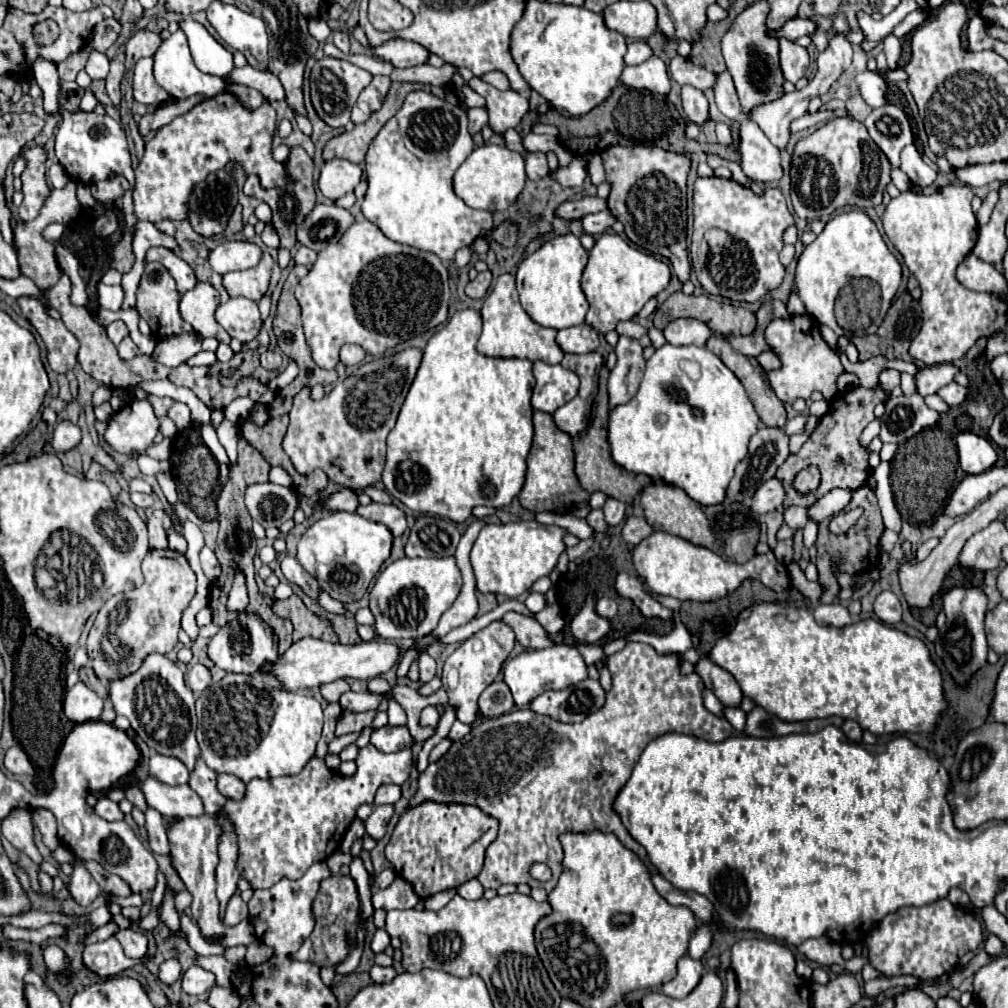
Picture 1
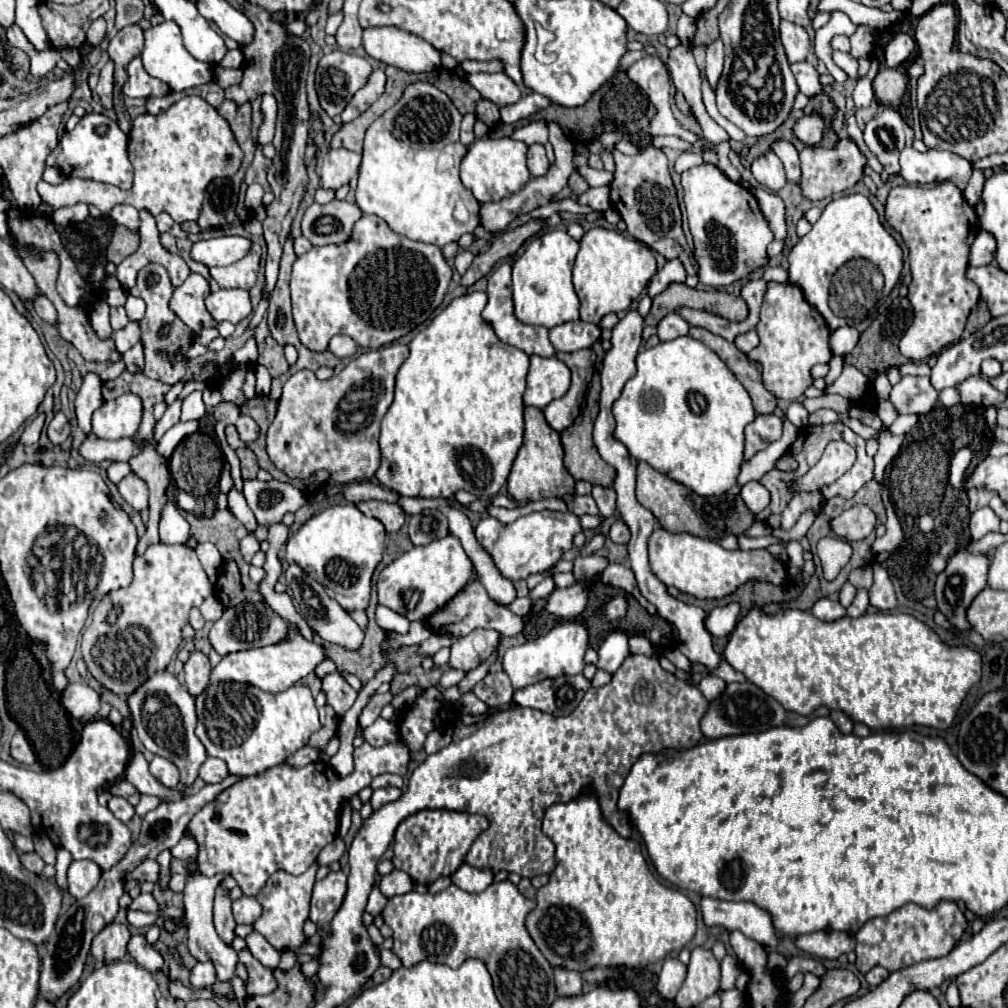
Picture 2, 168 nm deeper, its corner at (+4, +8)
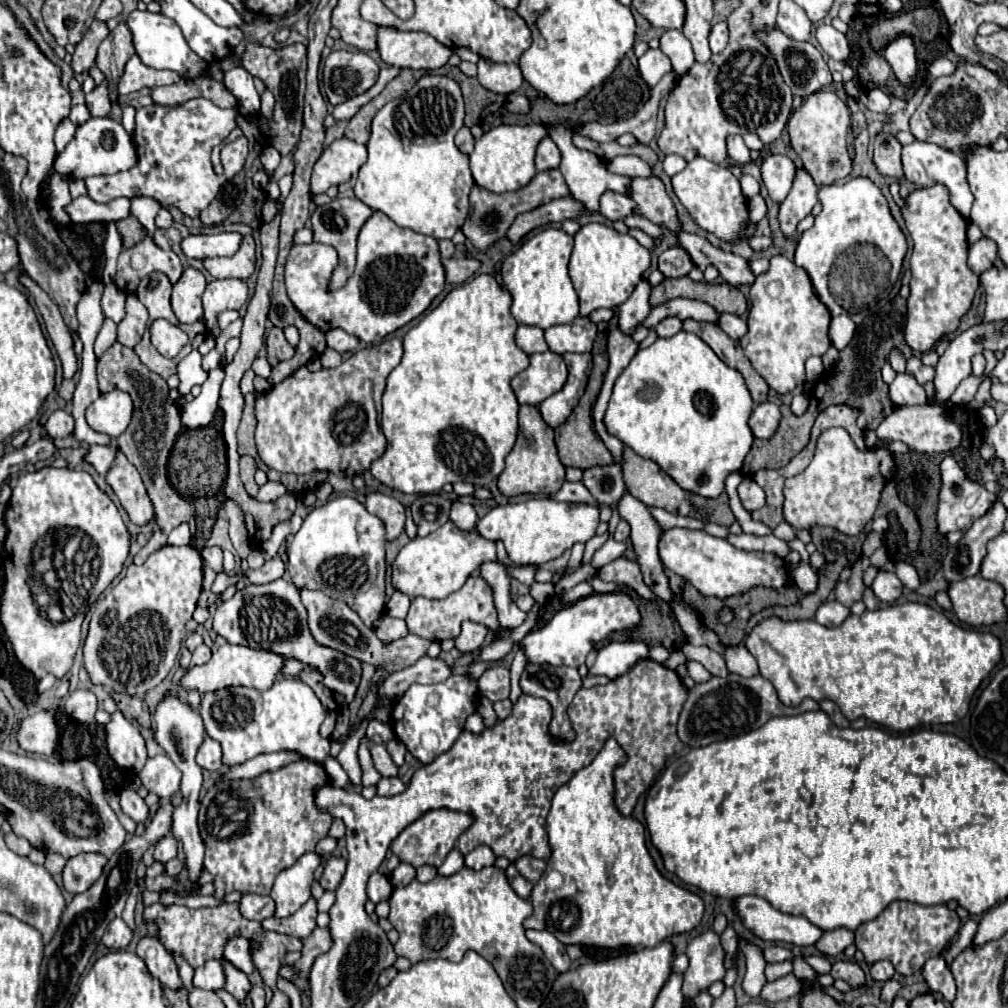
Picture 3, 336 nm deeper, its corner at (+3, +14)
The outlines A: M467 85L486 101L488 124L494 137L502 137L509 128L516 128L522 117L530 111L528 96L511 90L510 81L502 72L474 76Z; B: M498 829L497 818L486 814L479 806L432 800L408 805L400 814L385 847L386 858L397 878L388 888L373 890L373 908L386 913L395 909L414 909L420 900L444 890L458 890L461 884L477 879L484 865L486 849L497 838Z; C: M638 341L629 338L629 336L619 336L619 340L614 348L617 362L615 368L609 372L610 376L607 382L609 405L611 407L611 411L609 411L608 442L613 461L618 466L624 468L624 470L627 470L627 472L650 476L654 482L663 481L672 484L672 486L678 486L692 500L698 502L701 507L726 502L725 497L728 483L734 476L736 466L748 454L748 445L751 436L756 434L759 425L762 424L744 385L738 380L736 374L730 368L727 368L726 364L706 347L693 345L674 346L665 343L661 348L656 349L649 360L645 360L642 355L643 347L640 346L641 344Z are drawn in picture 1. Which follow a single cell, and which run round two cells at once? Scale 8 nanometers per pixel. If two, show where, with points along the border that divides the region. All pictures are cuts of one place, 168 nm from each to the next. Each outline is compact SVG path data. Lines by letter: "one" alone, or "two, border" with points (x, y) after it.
A: two, border (480, 77), (498, 89), (510, 89)
B: two, border (397, 877), (402, 877), (407, 881), (421, 899)
C: two, border (645, 360), (643, 373), (636, 390), (627, 401), (620, 402), (611, 407)

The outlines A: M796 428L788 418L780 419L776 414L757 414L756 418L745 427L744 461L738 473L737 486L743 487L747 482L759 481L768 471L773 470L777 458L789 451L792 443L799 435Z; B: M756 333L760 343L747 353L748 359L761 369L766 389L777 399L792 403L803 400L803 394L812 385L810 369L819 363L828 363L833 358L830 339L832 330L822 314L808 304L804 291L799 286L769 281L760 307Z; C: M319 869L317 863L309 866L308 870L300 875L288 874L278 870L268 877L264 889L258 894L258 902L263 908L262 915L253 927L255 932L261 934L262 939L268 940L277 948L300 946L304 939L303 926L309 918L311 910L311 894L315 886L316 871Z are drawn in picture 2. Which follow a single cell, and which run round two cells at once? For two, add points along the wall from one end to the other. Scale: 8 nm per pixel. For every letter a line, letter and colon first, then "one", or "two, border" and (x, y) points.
A: two, border (783, 419), (781, 435), (764, 449), (744, 461)
B: one
C: one

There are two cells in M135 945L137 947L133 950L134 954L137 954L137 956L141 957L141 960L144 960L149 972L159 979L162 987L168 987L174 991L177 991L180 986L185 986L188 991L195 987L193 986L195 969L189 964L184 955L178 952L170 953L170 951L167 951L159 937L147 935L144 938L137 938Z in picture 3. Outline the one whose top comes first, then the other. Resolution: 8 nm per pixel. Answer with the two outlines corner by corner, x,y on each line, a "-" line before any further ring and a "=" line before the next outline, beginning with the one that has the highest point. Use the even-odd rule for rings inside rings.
147,935
144,938
137,938
135,945
137,947
133,950
134,954
144,960
149,972
159,979
162,987
177,991
182,986
175,960
170,951
165,949
159,937
=
171,953
173,956
173,960
175,960
175,964
177,965
177,971
179,972
179,978
182,980
182,986
185,986
188,991
191,991
193,986
193,976
195,973
195,969
189,964
187,959
184,957
184,955
180,953

